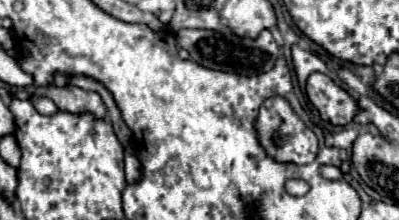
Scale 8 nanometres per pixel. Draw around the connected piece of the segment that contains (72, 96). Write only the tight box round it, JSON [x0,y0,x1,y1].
[34,86,106,118]

